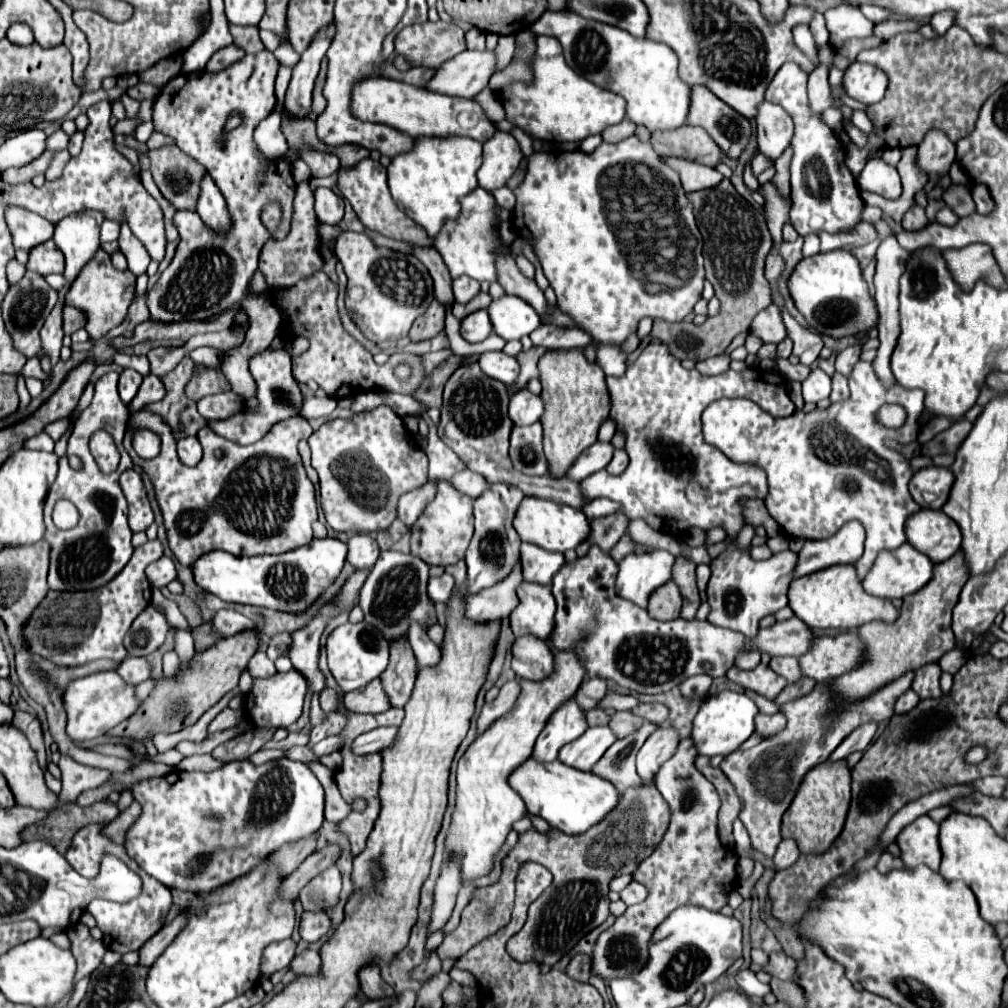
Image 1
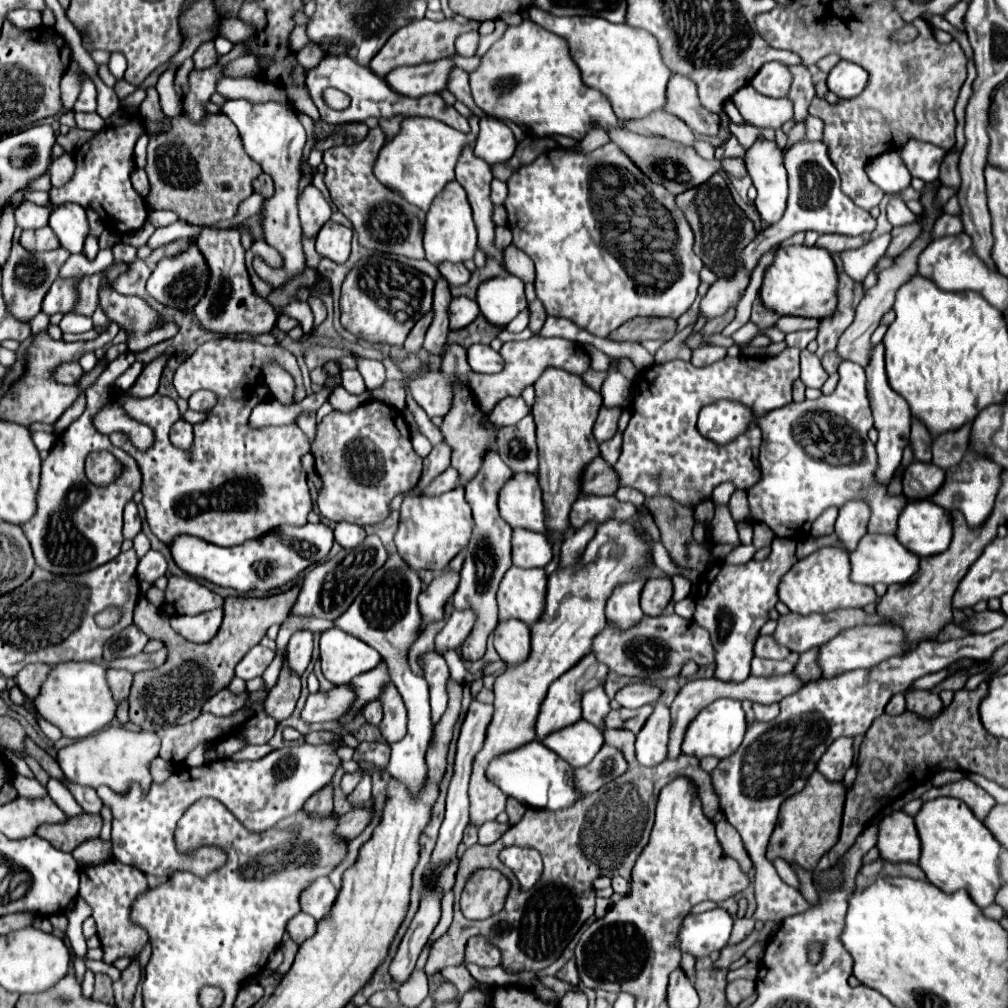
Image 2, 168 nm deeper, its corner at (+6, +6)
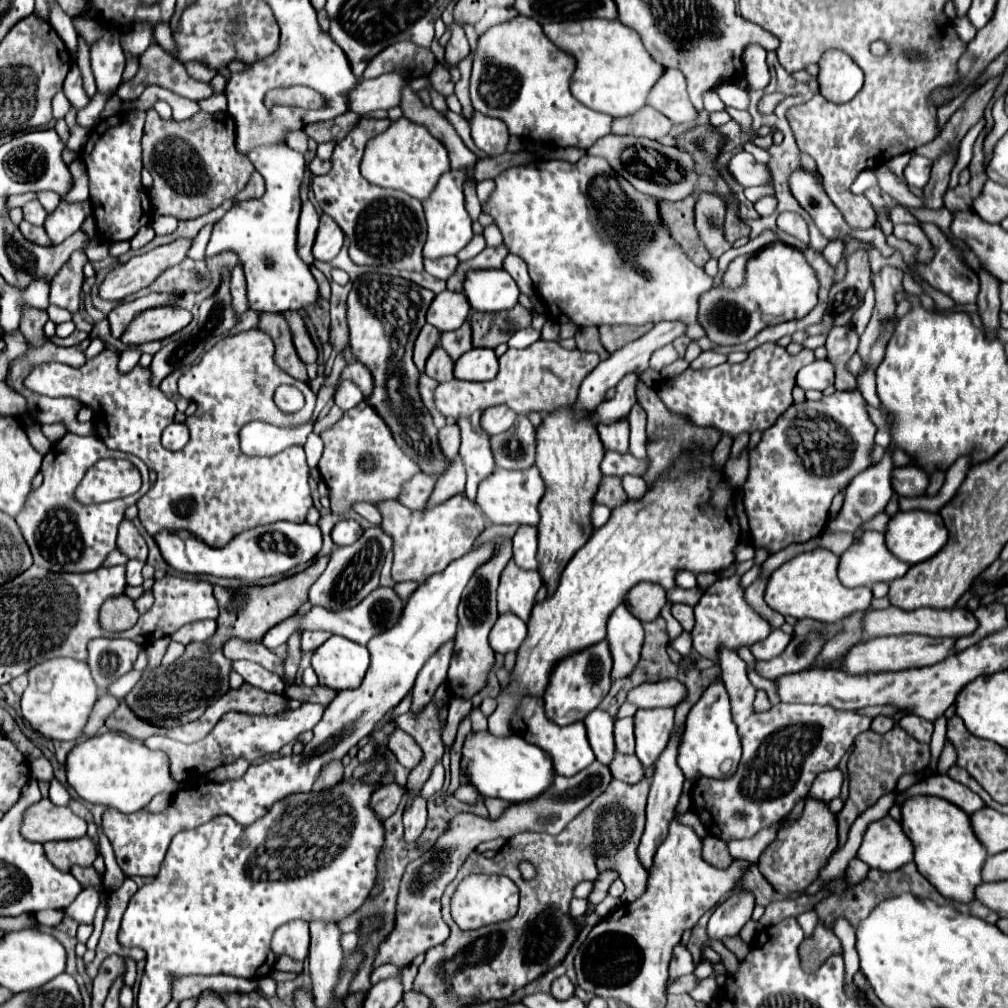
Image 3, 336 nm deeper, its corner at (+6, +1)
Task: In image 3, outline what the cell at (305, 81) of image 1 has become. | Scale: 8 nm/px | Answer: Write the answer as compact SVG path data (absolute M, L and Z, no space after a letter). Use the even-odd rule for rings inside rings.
M274 143L274 145L258 145L252 151L248 151L248 159L256 167L256 171L266 181L266 193L260 199L240 201L234 205L216 225L210 237L210 243L206 247L206 255L216 255L222 251L236 251L246 273L248 283L248 301L250 307L260 313L284 313L286 309L304 309L304 305L314 303L318 297L318 285L310 273L310 267L300 259L296 251L296 239L298 239L298 215L300 215L300 185L306 171L306 159L304 153L288 147L286 143ZM264 259L272 259L272 267L264 265Z

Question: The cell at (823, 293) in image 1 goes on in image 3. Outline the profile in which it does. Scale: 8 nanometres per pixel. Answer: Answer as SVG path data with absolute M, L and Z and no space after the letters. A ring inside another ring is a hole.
M772 243L748 261L748 285L744 289L728 293L728 289L714 287L700 297L698 321L706 329L708 339L718 345L746 343L764 327L806 317L818 303L818 289L818 277L802 251L784 243Z

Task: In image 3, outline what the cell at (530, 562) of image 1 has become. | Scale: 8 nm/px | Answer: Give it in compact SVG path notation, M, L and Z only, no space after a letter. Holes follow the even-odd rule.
M518 527L512 538L513 559L522 569L538 569L540 563L536 559L536 527Z

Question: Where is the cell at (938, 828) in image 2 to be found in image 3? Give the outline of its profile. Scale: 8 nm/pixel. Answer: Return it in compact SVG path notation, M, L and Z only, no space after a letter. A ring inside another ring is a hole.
M914 797L902 805L902 829L914 845L914 861L920 873L952 903L970 903L976 899L976 887L982 883L982 865L986 847L972 831L970 817L950 801L938 797Z

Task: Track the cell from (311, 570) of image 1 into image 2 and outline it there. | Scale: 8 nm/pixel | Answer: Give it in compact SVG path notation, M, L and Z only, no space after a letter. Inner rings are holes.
M308 522L304 526L282 524L280 528L274 528L272 532L260 536L260 540L250 540L232 548L214 546L204 540L196 540L194 536L178 536L170 544L170 552L178 568L182 568L186 574L246 594L282 588L310 564L322 562L328 556L332 544L334 544L332 528L324 526L322 522L318 524Z

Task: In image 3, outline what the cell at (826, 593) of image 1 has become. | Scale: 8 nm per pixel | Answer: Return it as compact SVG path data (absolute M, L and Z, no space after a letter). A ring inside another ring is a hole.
M816 549L810 553L796 555L792 561L778 567L770 579L764 593L764 601L782 615L792 615L794 619L812 617L818 621L842 621L844 617L866 611L872 601L872 591L868 587L848 589L838 579L840 557L828 549Z

